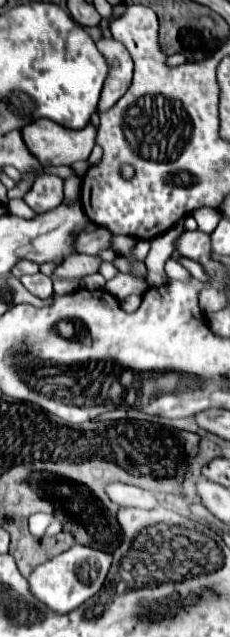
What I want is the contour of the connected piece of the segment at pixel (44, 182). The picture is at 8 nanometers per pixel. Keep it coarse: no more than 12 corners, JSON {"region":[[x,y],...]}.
{"region":[[35,179],[25,203],[35,213],[63,201],[63,179]]}

